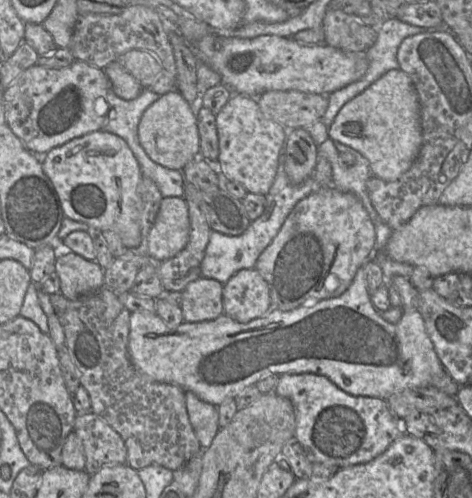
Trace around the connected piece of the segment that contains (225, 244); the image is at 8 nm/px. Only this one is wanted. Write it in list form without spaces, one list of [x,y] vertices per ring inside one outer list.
[[[284,144],[280,151],[279,164],[274,183],[269,192],[265,195],[265,210],[259,218],[251,221],[243,234],[239,236],[228,236],[213,230],[211,231],[209,243],[205,250],[205,256],[201,263],[202,277],[214,279],[221,284],[225,284],[238,271],[254,268],[257,259],[278,234],[295,205],[318,189],[313,176],[300,185],[292,184],[285,171],[285,159],[286,146]]]

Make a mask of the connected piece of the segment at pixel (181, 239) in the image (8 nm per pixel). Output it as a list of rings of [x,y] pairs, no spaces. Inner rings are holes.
[[[163,198],[148,236],[149,257],[159,263],[176,256],[186,246],[189,234],[189,210],[185,198]]]

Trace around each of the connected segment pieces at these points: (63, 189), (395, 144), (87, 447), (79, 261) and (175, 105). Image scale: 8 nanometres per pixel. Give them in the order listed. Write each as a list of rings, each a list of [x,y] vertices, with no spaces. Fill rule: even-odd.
[[[103,130],[88,133],[49,150],[41,165],[57,192],[66,217],[84,222],[96,230],[112,230],[128,248],[140,244],[143,205],[138,185],[143,175],[133,152],[121,137]]]
[[[400,68],[388,71],[341,108],[328,128],[328,134],[332,141],[361,153],[369,161],[373,176],[386,182],[396,181],[410,169],[422,146],[420,104],[412,79]]]
[[[92,411],[77,414],[73,431],[81,439],[85,452],[85,471],[93,475],[106,465],[127,464],[127,449],[121,436],[99,415]]]
[[[74,252],[56,258],[55,271],[60,278],[60,293],[69,300],[105,287],[104,268]]]
[[[177,89],[160,96],[145,110],[138,126],[138,138],[154,162],[182,171],[187,164],[200,156],[196,110],[197,107],[192,107]]]

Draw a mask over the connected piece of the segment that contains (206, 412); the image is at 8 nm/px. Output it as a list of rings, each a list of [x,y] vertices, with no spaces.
[[[186,391],[185,394],[186,410],[190,424],[204,450],[211,445],[220,429],[218,408],[202,401],[191,391]]]

